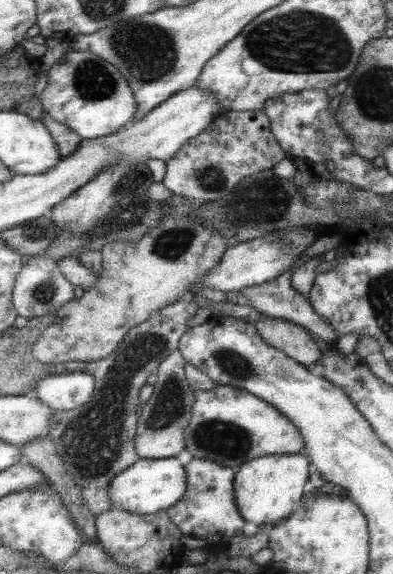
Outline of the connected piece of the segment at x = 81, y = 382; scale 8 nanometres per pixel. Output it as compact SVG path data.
M87 371L46 377L34 389L34 396L52 411L66 411L84 405L94 393L94 377Z

